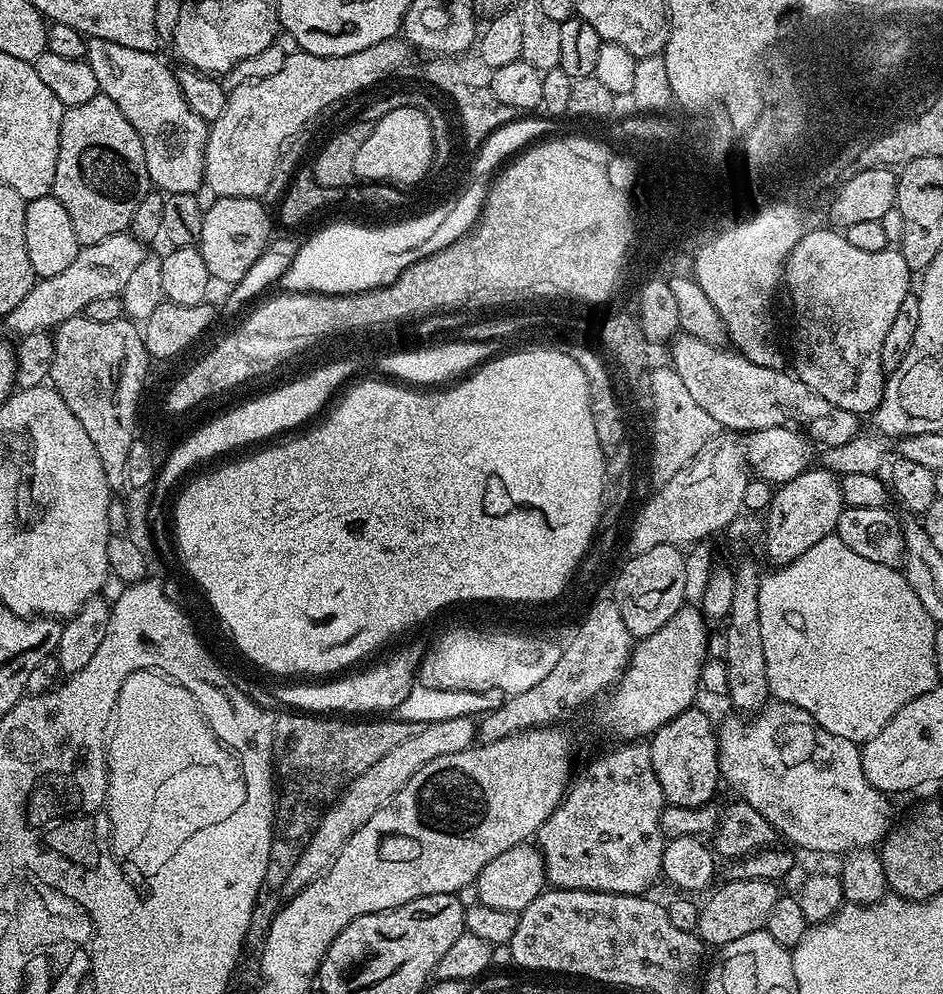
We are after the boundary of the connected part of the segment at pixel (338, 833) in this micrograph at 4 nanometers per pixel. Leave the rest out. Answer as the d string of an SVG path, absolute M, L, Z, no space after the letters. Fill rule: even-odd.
M471 715L448 718L446 721L434 721L433 724L424 725L424 729L419 734L414 734L414 738L394 746L394 750L390 750L390 754L386 754L386 758L378 758L378 762L374 762L374 766L370 766L360 776L355 777L339 793L341 796L333 802L332 809L325 816L323 813L319 817L311 836L300 848L300 857L298 862L294 862L294 870L290 870L286 882L282 885L283 891L295 894L302 891L307 884L320 879L328 871L328 867L334 862L334 858L340 853L342 846L346 846L348 839L379 808L386 807L400 793L402 786L406 786L410 782L410 778L416 776L419 768L424 768L426 762L430 762L442 754L458 754L458 750L473 747L477 736L478 724Z

